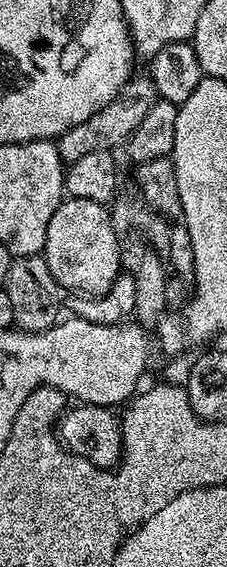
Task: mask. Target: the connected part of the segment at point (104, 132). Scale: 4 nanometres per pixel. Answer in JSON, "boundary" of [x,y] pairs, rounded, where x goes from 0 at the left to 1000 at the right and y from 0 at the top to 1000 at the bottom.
{"boundary":[[[599,134],[577,139],[507,168],[507,175],[489,175],[489,182],[471,182],[449,192],[419,196],[419,203],[366,210],[366,217],[313,224],[291,235],[247,243],[242,254],[273,284],[300,293],[330,287],[330,280],[352,280],[396,266],[436,266],[441,263],[515,266],[529,256],[537,261],[595,231],[595,224],[612,224],[612,217],[630,217],[648,196],[665,196],[665,189],[683,189],[696,175],[692,155],[678,153],[652,134],[612,138]]]}

